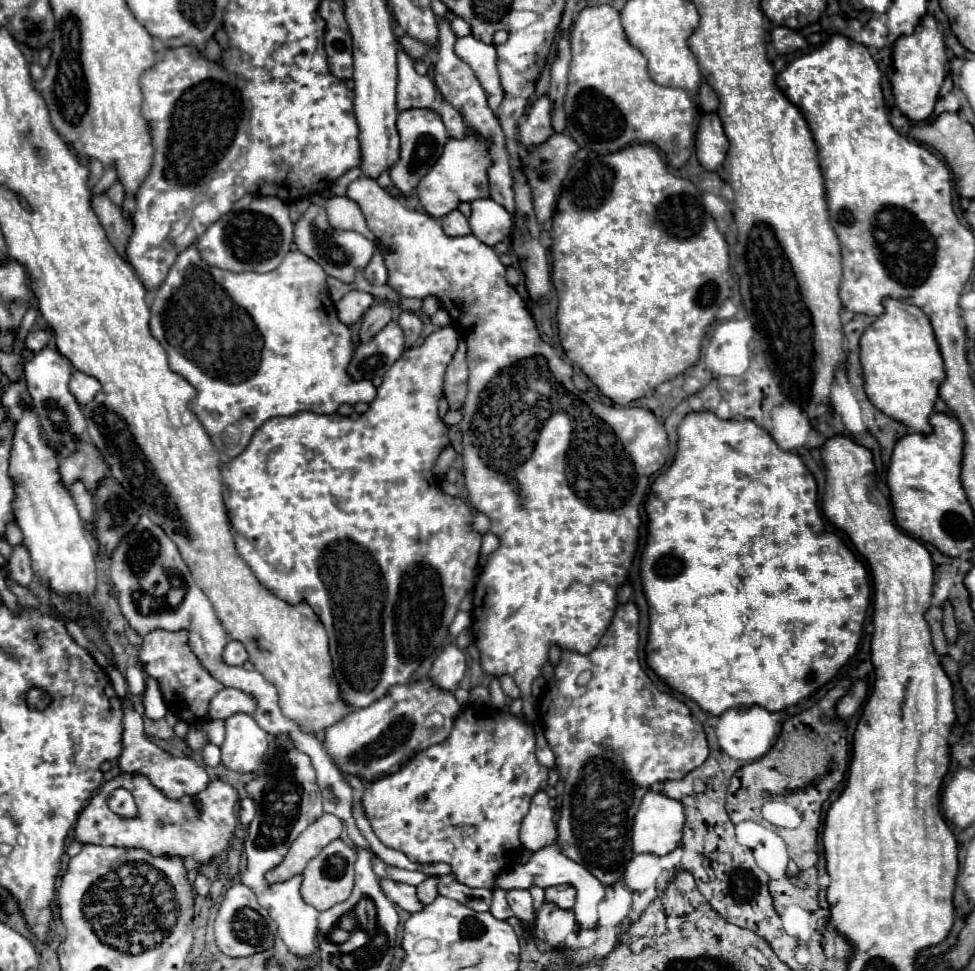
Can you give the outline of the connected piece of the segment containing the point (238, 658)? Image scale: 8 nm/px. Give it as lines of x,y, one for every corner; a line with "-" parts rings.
230,640
222,652
222,660
228,664
228,666
242,666
246,660
248,660
248,654
246,654
246,648
242,646
242,642
234,642

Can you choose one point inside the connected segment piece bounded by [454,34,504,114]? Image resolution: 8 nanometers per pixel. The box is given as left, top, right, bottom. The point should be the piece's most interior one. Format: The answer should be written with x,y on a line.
481,57

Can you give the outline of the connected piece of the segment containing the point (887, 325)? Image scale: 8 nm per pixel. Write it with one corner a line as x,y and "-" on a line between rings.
884,298
884,314
868,326
860,338
860,362
864,370
864,390
870,402
886,416
908,428
930,434
930,414
938,398
938,388
946,378
944,362
928,316
912,304

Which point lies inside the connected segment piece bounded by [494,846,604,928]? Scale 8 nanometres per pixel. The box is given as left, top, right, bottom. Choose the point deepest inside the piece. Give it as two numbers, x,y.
547,867

